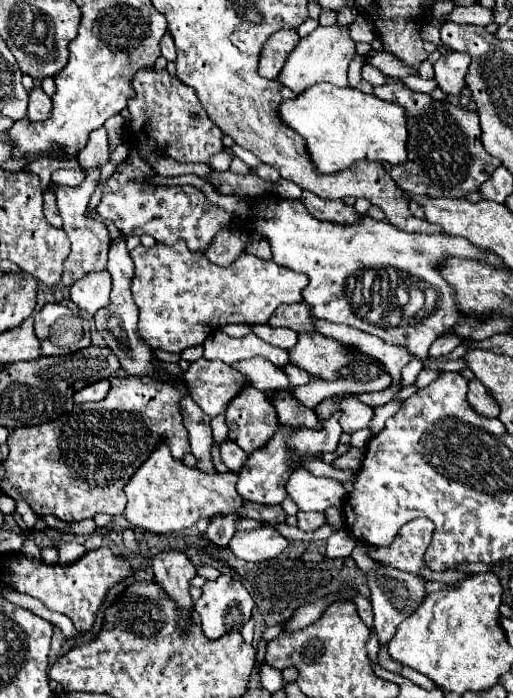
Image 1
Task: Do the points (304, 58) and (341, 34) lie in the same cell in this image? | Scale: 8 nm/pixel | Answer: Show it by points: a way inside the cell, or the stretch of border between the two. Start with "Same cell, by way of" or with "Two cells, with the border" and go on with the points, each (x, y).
Same cell, by way of (306, 60), (316, 50)

